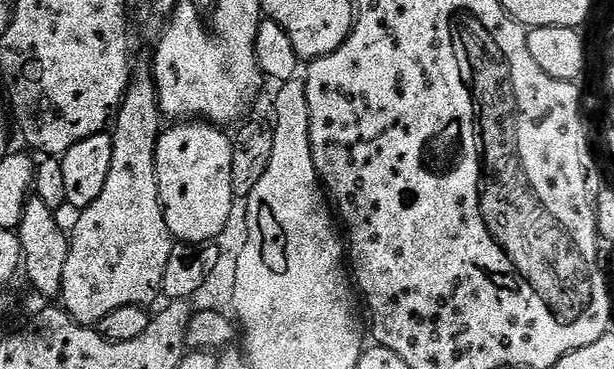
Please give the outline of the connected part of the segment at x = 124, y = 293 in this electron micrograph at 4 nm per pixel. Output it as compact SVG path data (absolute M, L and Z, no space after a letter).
M149 59L142 60L133 65L130 73L130 84L126 88L126 93L122 99L122 105L112 121L112 170L108 170L108 182L104 182L104 194L100 194L100 198L96 198L96 202L92 202L92 206L81 209L77 213L78 221L74 224L74 229L69 229L70 249L68 250L68 262L64 265L64 282L62 283L62 294L60 297L61 307L78 324L87 326L97 325L99 320L103 320L108 314L112 314L112 310L120 310L120 306L150 306L154 299L159 299L162 291L162 279L164 278L164 266L168 266L168 254L172 254L176 243L173 236L168 230L168 222L164 218L164 210L162 209L162 199L158 193L158 175L156 174L156 146L158 145L158 137L164 131L164 117L160 110L160 102L158 101L158 91L154 85L154 73L152 64Z

